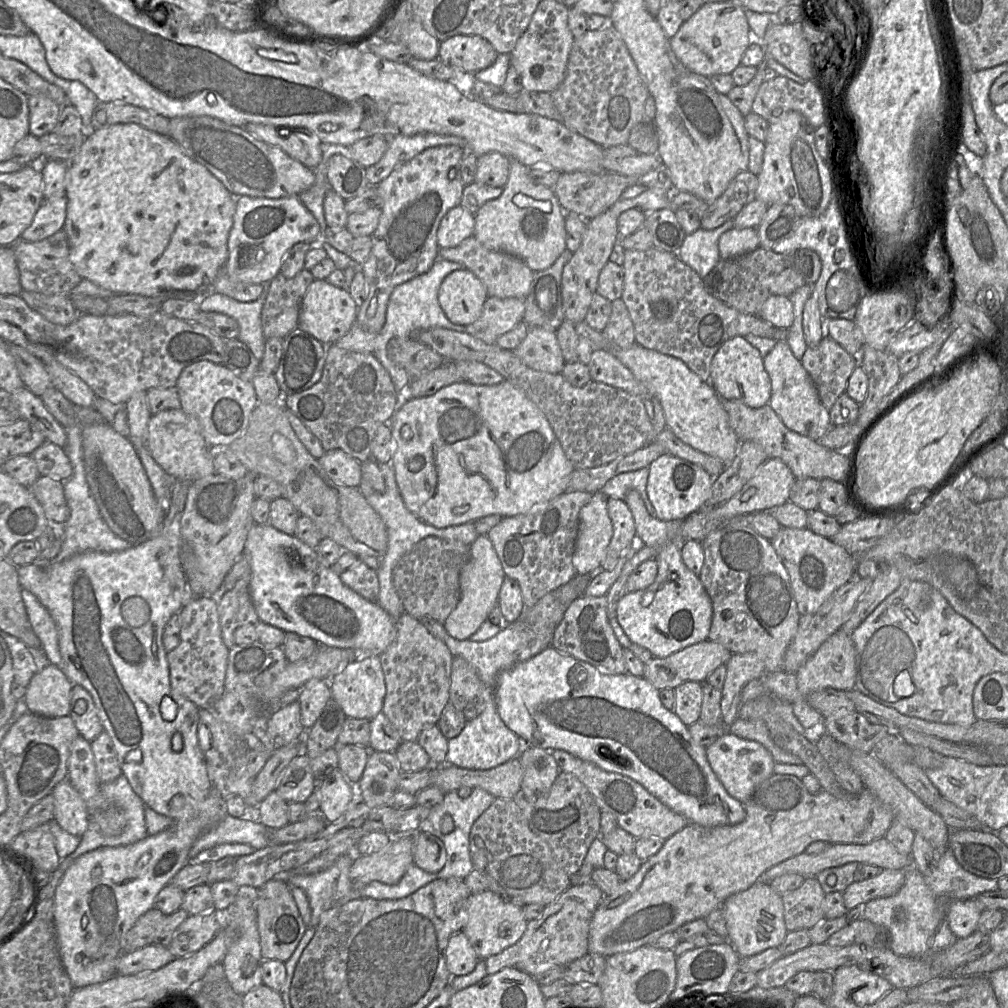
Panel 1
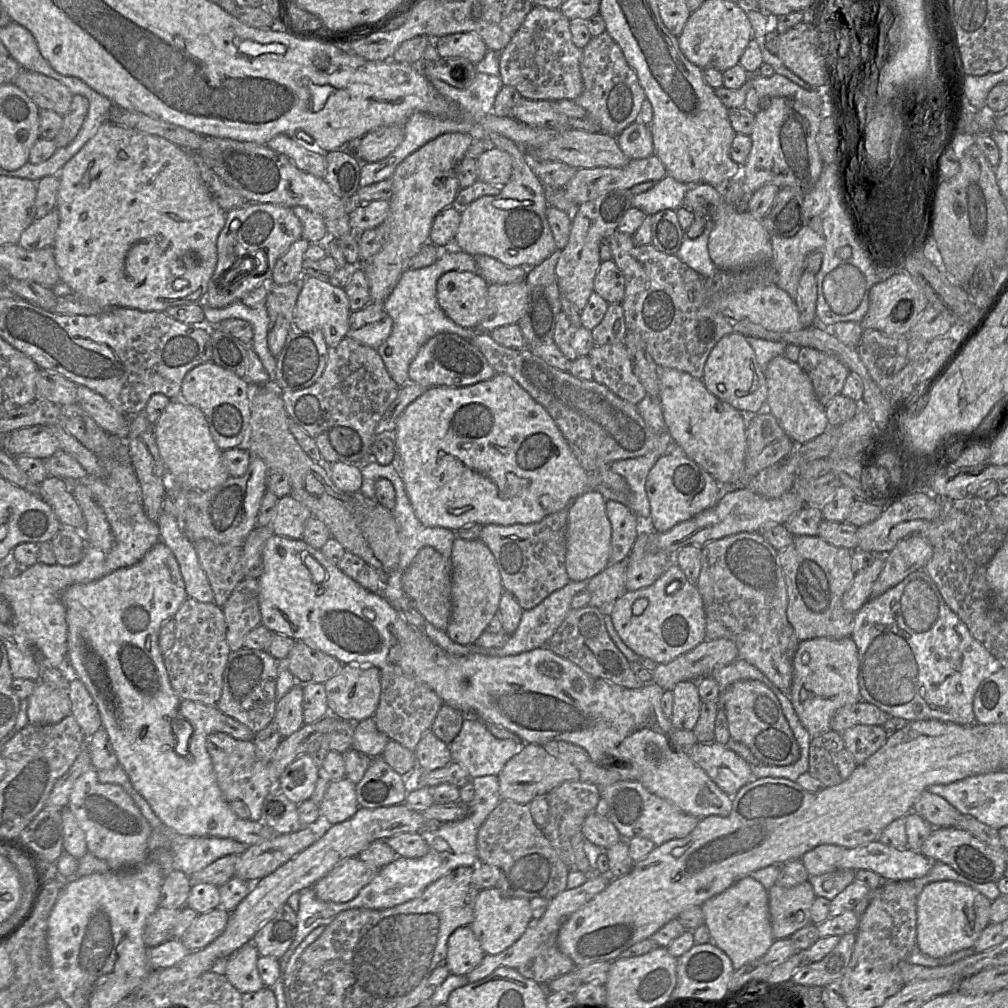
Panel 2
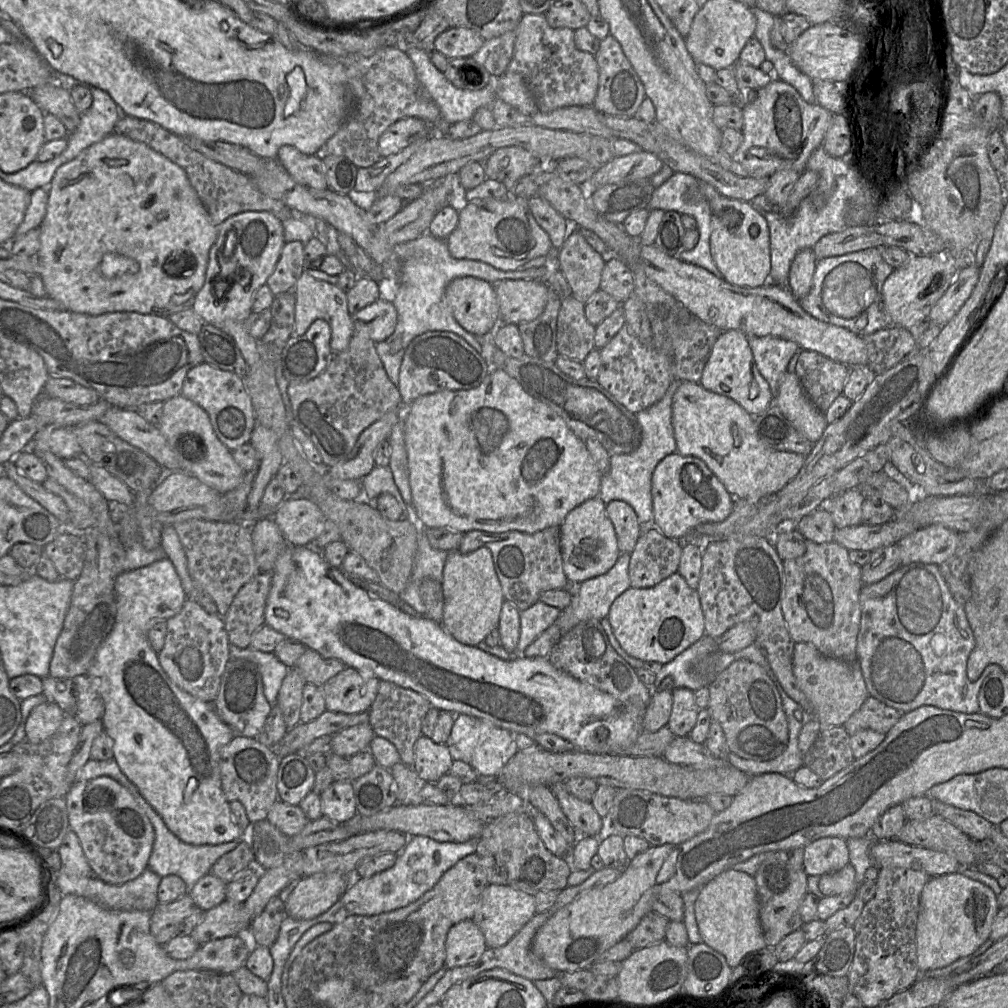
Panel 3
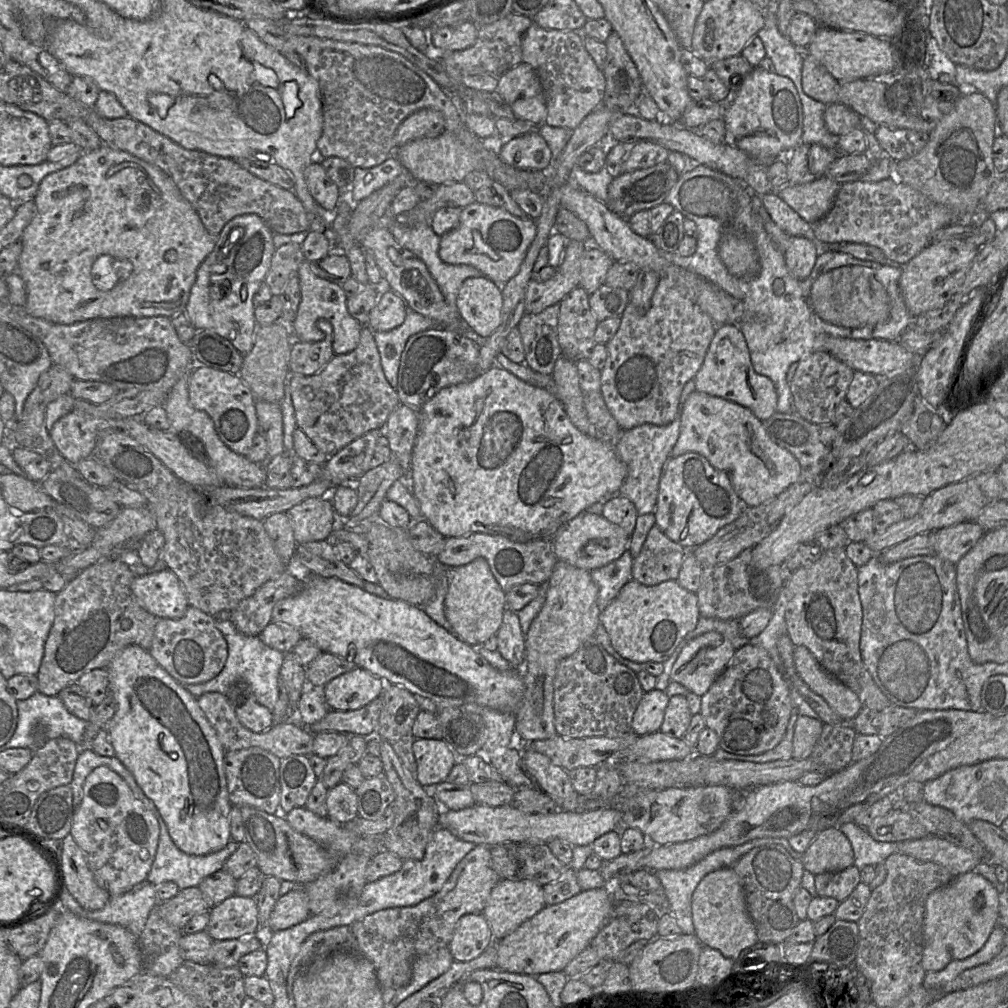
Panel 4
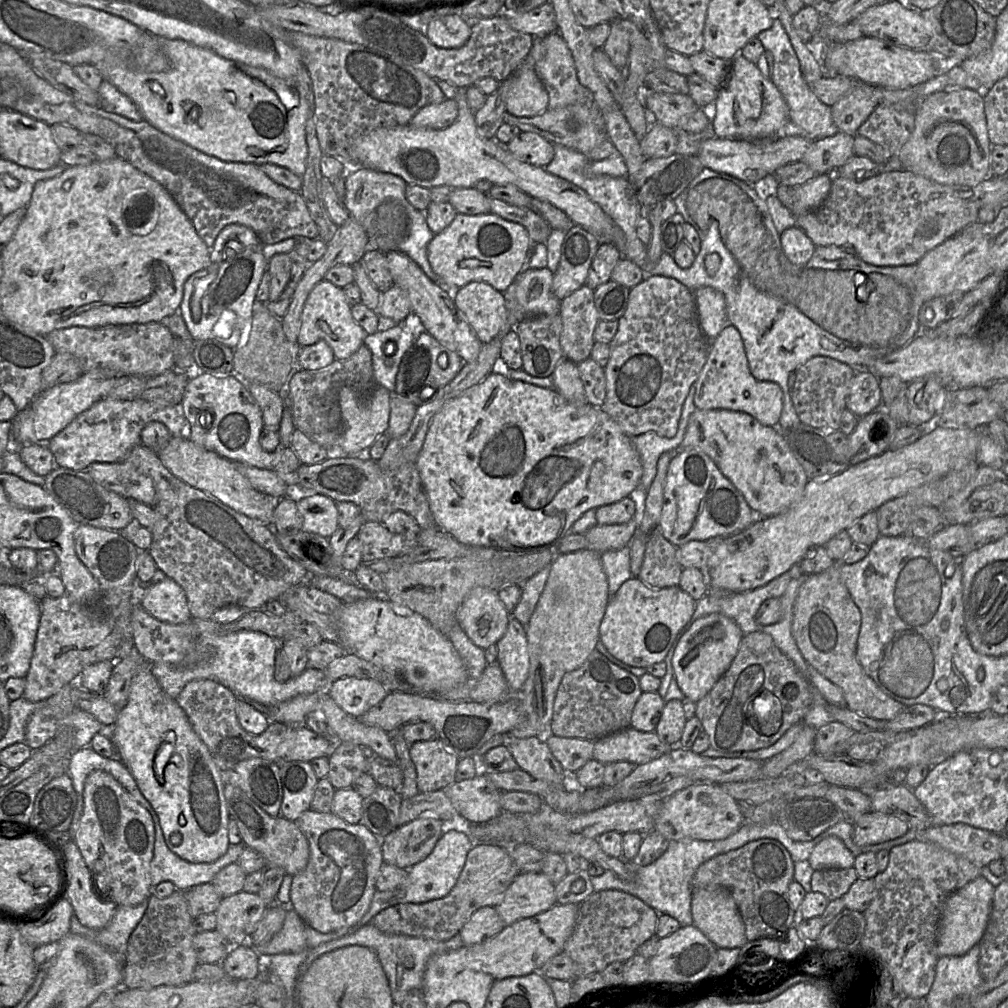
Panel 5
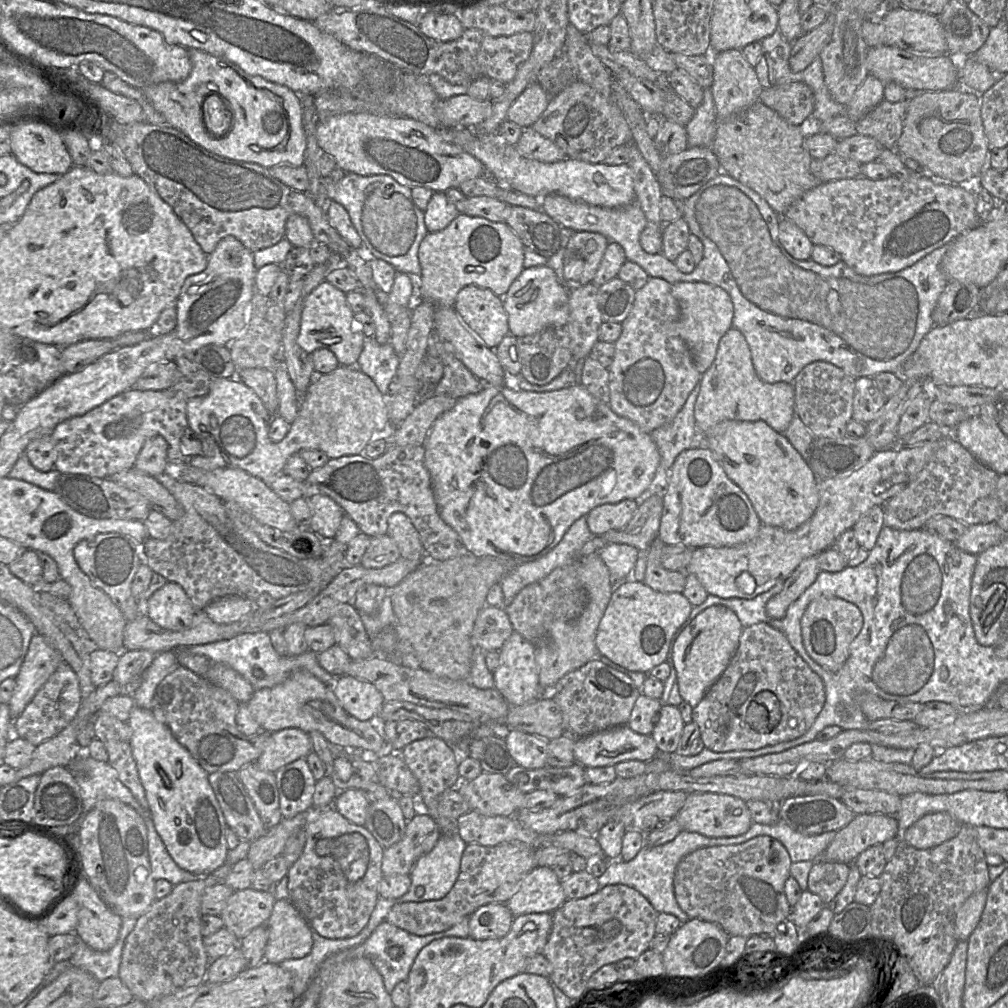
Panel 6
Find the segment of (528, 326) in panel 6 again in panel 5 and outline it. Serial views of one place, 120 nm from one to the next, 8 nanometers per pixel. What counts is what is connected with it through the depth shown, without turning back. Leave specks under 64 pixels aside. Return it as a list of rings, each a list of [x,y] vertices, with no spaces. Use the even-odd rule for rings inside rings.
[[[547,267],[527,268],[516,276],[516,298],[526,316],[548,316],[559,313],[560,302],[552,292],[553,272]]]

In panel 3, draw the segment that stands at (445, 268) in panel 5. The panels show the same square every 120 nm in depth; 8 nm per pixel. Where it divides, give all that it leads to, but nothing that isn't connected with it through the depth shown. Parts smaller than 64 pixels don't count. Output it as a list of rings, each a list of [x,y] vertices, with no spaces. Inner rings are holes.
[[[455,191],[452,206],[458,210],[458,223],[446,239],[455,259],[484,262],[498,270],[514,271],[528,261],[546,256],[552,247],[548,234],[537,224],[528,209],[528,199],[510,194],[505,199],[459,201]]]

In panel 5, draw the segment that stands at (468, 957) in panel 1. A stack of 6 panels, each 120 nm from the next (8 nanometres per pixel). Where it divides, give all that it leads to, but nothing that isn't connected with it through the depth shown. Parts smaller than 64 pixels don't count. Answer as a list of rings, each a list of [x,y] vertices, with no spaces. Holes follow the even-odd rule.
[[[482,907],[475,911],[459,934],[465,946],[471,946],[486,941],[505,927],[495,907]]]

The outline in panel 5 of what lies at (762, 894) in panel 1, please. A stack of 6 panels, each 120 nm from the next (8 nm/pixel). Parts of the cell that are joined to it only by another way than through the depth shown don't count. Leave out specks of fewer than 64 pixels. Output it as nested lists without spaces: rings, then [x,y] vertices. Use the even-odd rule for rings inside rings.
[[[727,889],[694,890],[691,912],[693,925],[717,948],[740,948],[748,941],[738,907]]]

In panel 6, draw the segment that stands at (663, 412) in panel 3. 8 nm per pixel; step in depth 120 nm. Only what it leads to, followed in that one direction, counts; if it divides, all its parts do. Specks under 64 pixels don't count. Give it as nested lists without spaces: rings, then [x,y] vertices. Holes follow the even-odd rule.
[[[700,383],[694,387],[681,410],[670,423],[649,433],[660,455],[657,470],[662,468],[670,471],[675,459],[684,450],[706,447],[704,443],[699,444],[701,433],[697,430],[694,418],[694,406],[699,391]]]

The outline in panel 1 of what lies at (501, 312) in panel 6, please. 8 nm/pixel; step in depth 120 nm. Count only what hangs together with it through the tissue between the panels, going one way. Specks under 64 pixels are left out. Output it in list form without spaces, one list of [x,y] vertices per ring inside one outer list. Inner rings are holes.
[[[456,270],[445,277],[438,290],[438,302],[453,324],[468,326],[481,315],[488,293],[469,270]]]

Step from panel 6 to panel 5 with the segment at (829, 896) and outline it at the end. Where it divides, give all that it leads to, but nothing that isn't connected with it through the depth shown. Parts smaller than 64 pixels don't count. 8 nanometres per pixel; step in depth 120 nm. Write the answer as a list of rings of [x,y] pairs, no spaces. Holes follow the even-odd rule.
[[[854,867],[815,870],[811,877],[811,890],[822,893],[829,901],[842,897],[858,879]]]

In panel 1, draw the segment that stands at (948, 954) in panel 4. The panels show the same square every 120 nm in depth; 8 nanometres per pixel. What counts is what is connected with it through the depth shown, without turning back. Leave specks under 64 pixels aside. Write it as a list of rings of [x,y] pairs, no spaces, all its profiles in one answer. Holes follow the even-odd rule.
[[[975,899],[955,900],[949,904],[947,920],[957,939],[964,939],[977,931],[982,907]]]

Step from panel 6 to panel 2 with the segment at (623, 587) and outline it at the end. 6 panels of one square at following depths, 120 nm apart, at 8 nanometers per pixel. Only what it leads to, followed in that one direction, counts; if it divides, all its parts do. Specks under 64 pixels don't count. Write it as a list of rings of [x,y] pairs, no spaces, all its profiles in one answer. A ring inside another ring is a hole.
[[[675,561],[653,584],[635,591],[626,590],[603,614],[611,616],[619,637],[634,653],[656,663],[670,662],[706,640],[703,600],[696,583],[688,580]],[[639,598],[645,598],[648,604],[642,614],[636,615],[632,607]]]

